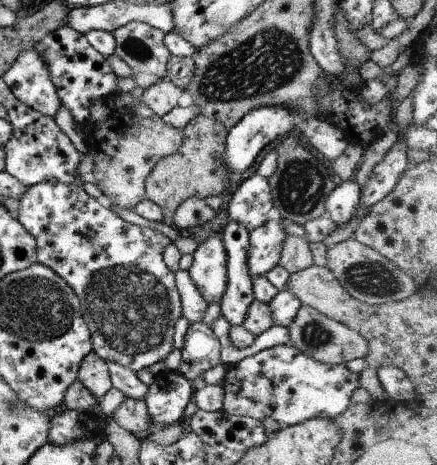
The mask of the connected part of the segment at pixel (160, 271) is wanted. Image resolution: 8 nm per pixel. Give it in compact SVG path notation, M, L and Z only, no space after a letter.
M38 183L32 185L19 200L20 208L16 217L19 223L33 236L37 244L37 262L49 266L57 275L60 275L73 291L79 296L81 314L91 332L93 351L103 358L107 363L116 363L137 373L139 370L147 369L148 366L164 360L173 349L173 336L176 321L183 314L181 298L175 283L175 273L170 272L163 261L164 249L172 243L169 238L150 228L141 228L138 225L124 221L116 215L107 203L100 197L91 197L82 185L71 185L66 183Z

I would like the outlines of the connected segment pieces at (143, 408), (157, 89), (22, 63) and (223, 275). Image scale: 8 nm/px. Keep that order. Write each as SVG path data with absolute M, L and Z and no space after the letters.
M126 397L111 417L118 426L136 436L143 437L153 429L151 416L144 400Z
M168 78L150 85L142 92L142 102L153 110L156 115L163 117L174 107L178 107L178 100L182 96L183 89L176 87Z
M36 49L20 53L1 77L20 102L54 119L61 100L49 75L48 65Z
M220 234L210 236L206 243L194 251L193 265L187 270L192 282L208 304L220 302L227 289L227 252Z

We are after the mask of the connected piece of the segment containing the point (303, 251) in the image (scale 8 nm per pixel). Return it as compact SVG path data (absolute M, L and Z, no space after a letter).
M286 235L282 243L279 265L290 274L307 269L313 265L312 252L308 240L301 235Z

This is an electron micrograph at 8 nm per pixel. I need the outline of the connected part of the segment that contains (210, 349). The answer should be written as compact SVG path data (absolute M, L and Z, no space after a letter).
M203 321L192 323L181 348L182 362L177 370L192 382L206 369L221 362L221 342Z

